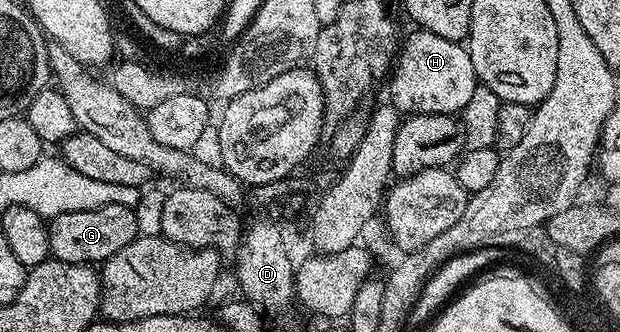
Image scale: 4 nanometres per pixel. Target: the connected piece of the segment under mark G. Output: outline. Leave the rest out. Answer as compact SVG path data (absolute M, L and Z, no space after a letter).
M108 204L104 208L92 208L80 212L64 212L49 219L50 252L53 257L68 264L101 264L120 248L139 238L134 210L120 204Z

